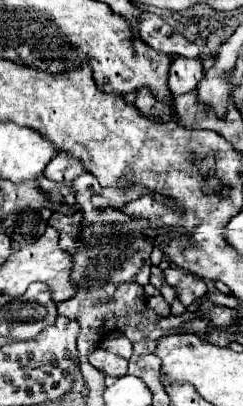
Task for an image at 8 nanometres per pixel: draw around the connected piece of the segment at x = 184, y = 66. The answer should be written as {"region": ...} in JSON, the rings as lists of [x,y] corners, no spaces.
{"region":[[[179,56],[173,60],[171,70],[169,70],[169,90],[173,96],[187,94],[197,88],[201,78],[203,78],[201,62]]]}

